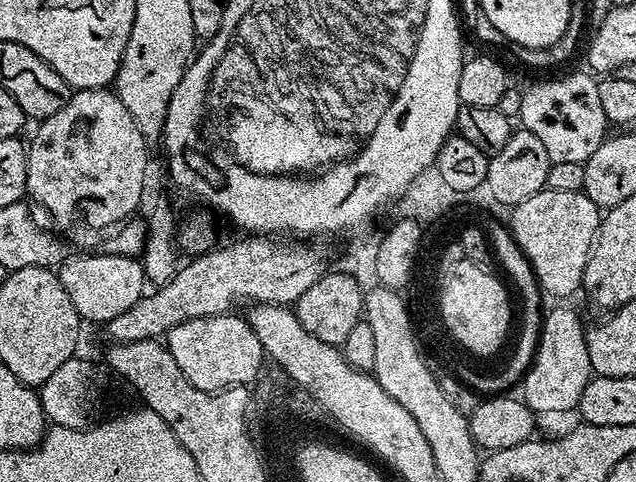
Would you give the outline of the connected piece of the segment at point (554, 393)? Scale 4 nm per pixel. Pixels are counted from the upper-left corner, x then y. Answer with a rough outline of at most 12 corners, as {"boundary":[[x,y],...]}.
{"boundary":[[570,308],[542,318],[520,381],[536,414],[571,412],[592,378],[587,325]]}

